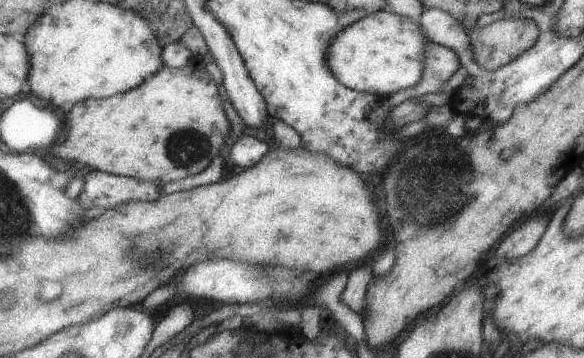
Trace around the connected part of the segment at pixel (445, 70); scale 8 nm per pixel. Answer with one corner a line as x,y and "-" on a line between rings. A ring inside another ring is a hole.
426,42
423,47
423,66
420,79
414,85
389,93
383,98
386,108
403,101
420,97
425,93
436,93
459,67
458,56
453,49

